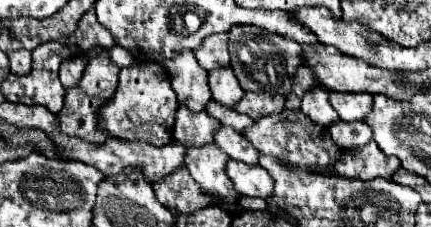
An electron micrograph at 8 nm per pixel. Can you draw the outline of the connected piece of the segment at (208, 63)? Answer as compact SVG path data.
M216 33L204 39L204 45L194 51L198 63L202 65L202 69L212 71L212 69L220 69L220 67L228 67L230 65L230 55L228 55L228 33Z

